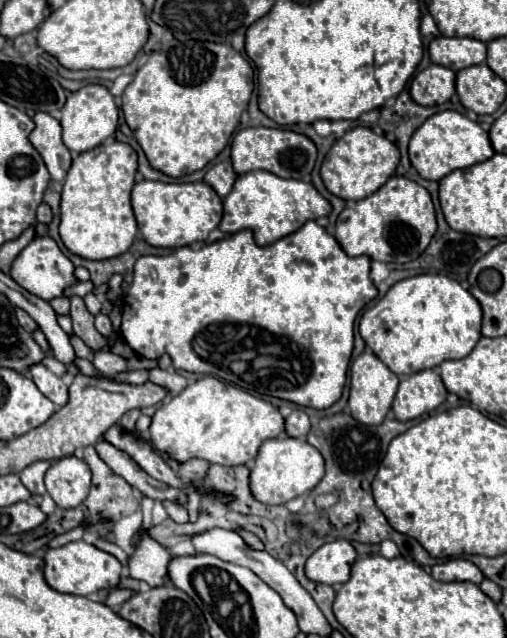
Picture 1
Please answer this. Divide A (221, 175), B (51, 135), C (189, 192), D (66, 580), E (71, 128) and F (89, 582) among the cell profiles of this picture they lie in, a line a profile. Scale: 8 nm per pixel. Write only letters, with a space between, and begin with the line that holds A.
A
B
C
D F
E

